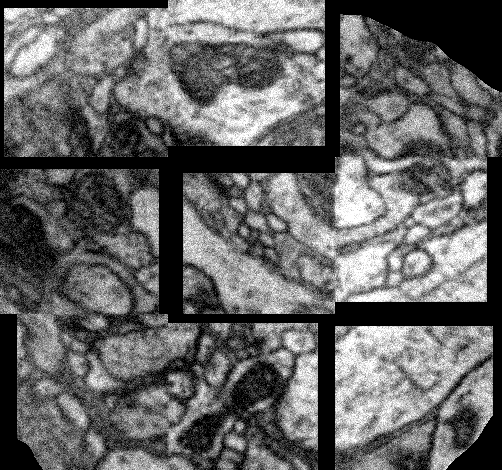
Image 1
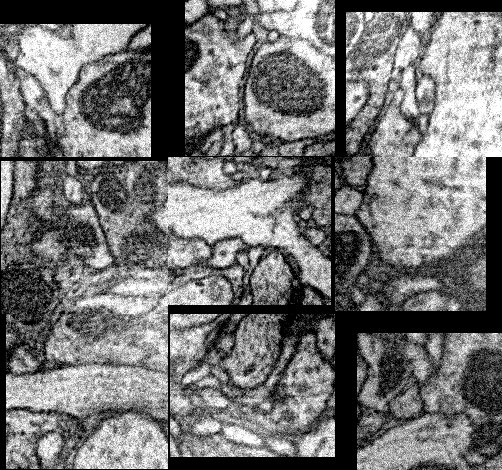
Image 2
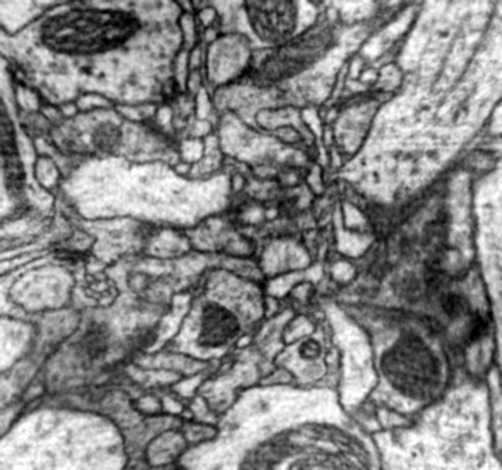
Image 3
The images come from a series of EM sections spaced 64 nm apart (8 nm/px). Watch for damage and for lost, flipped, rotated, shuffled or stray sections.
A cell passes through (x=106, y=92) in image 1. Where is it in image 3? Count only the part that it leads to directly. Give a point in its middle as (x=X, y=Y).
(x=47, y=174)

